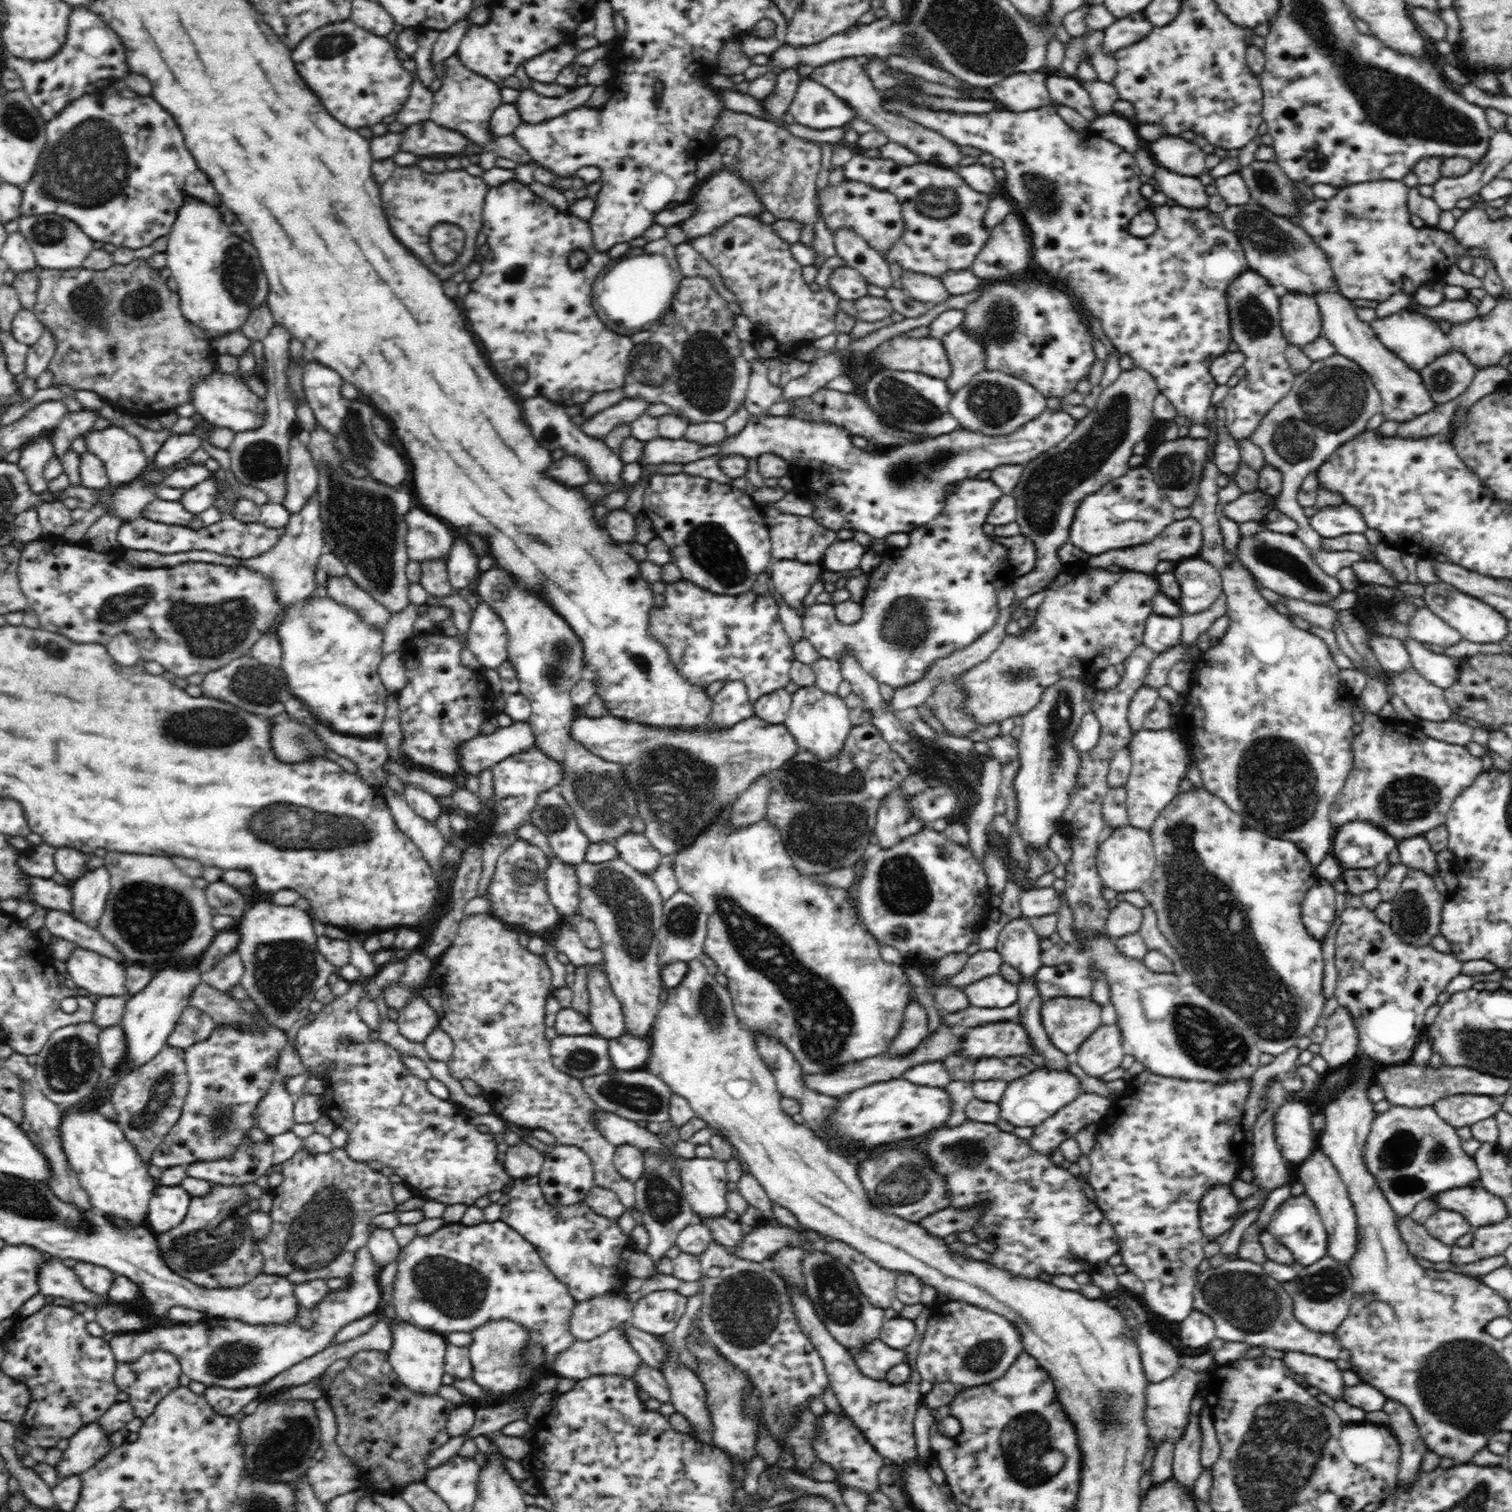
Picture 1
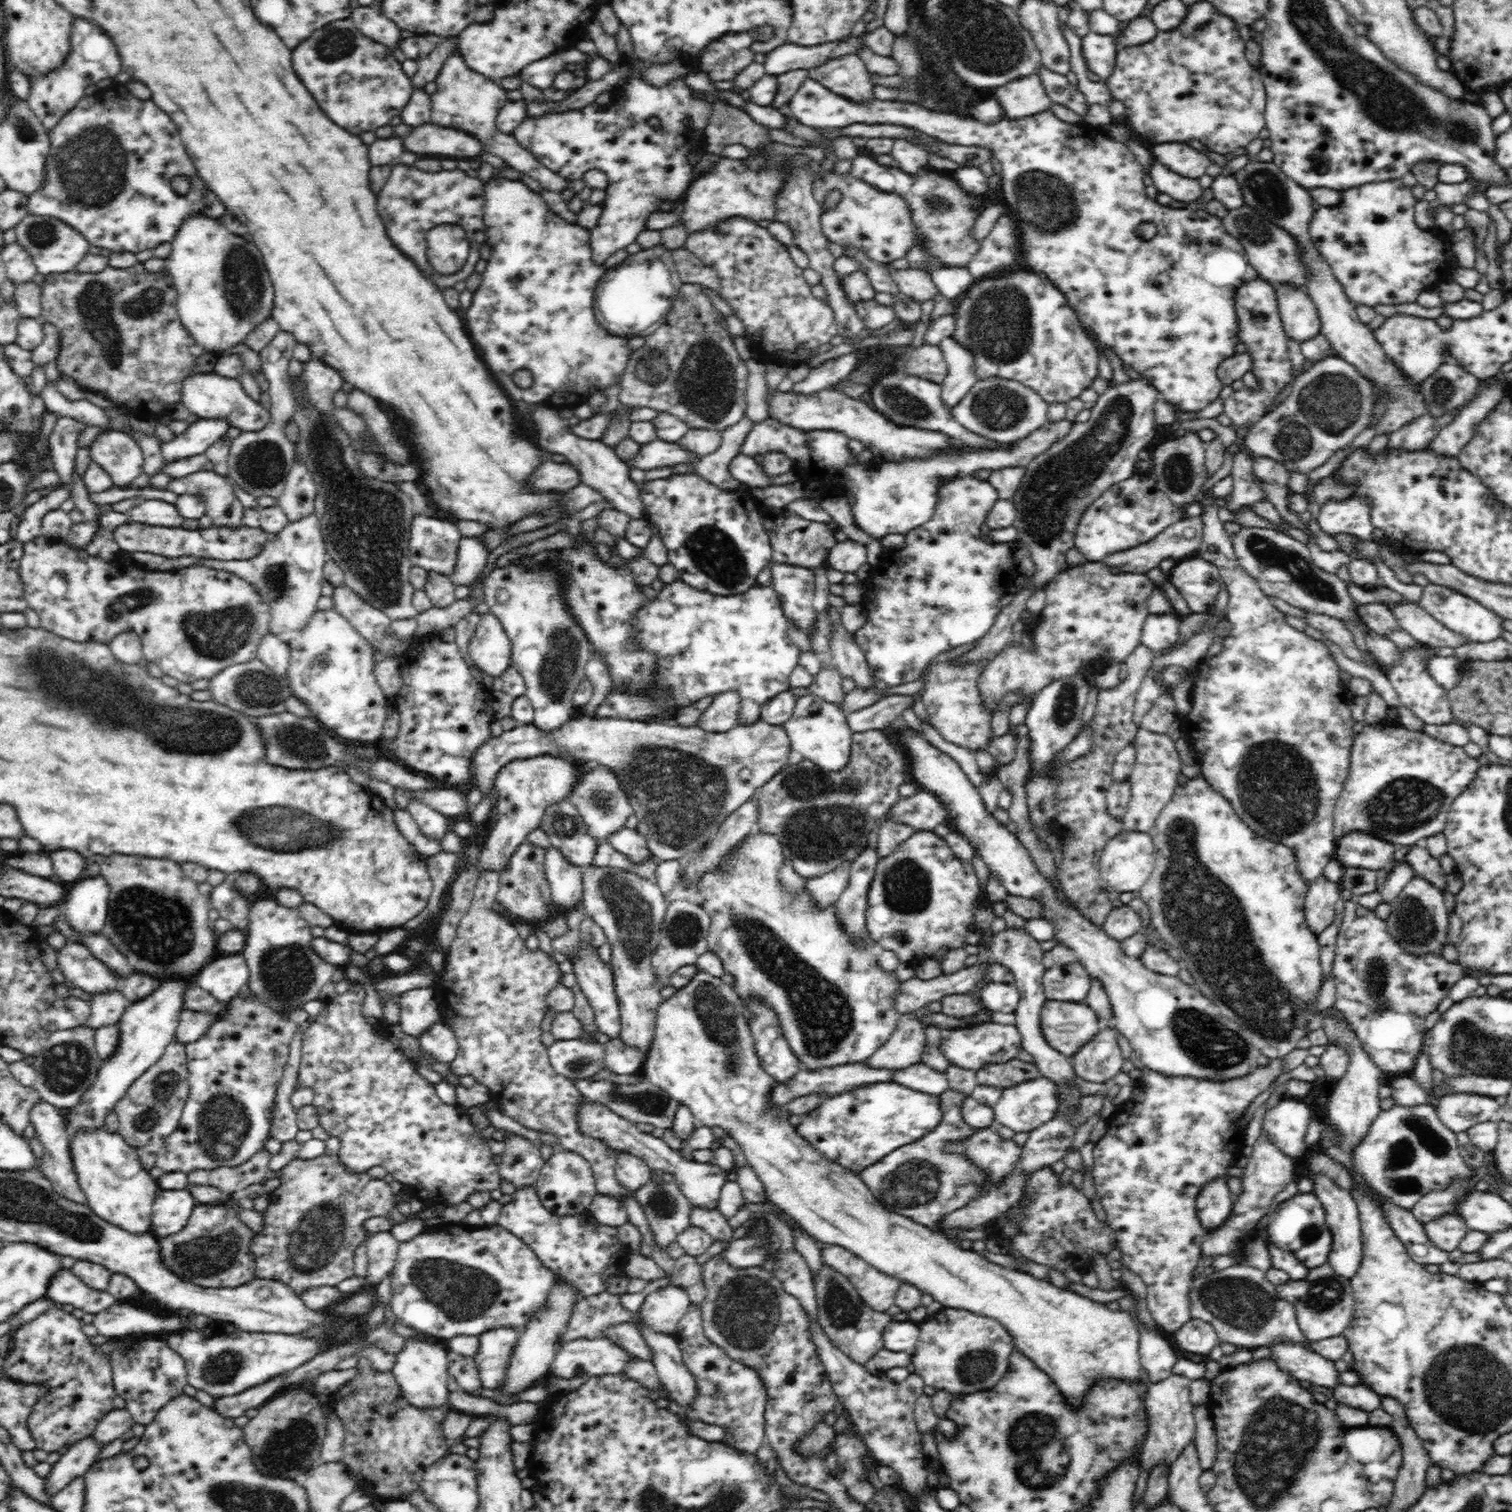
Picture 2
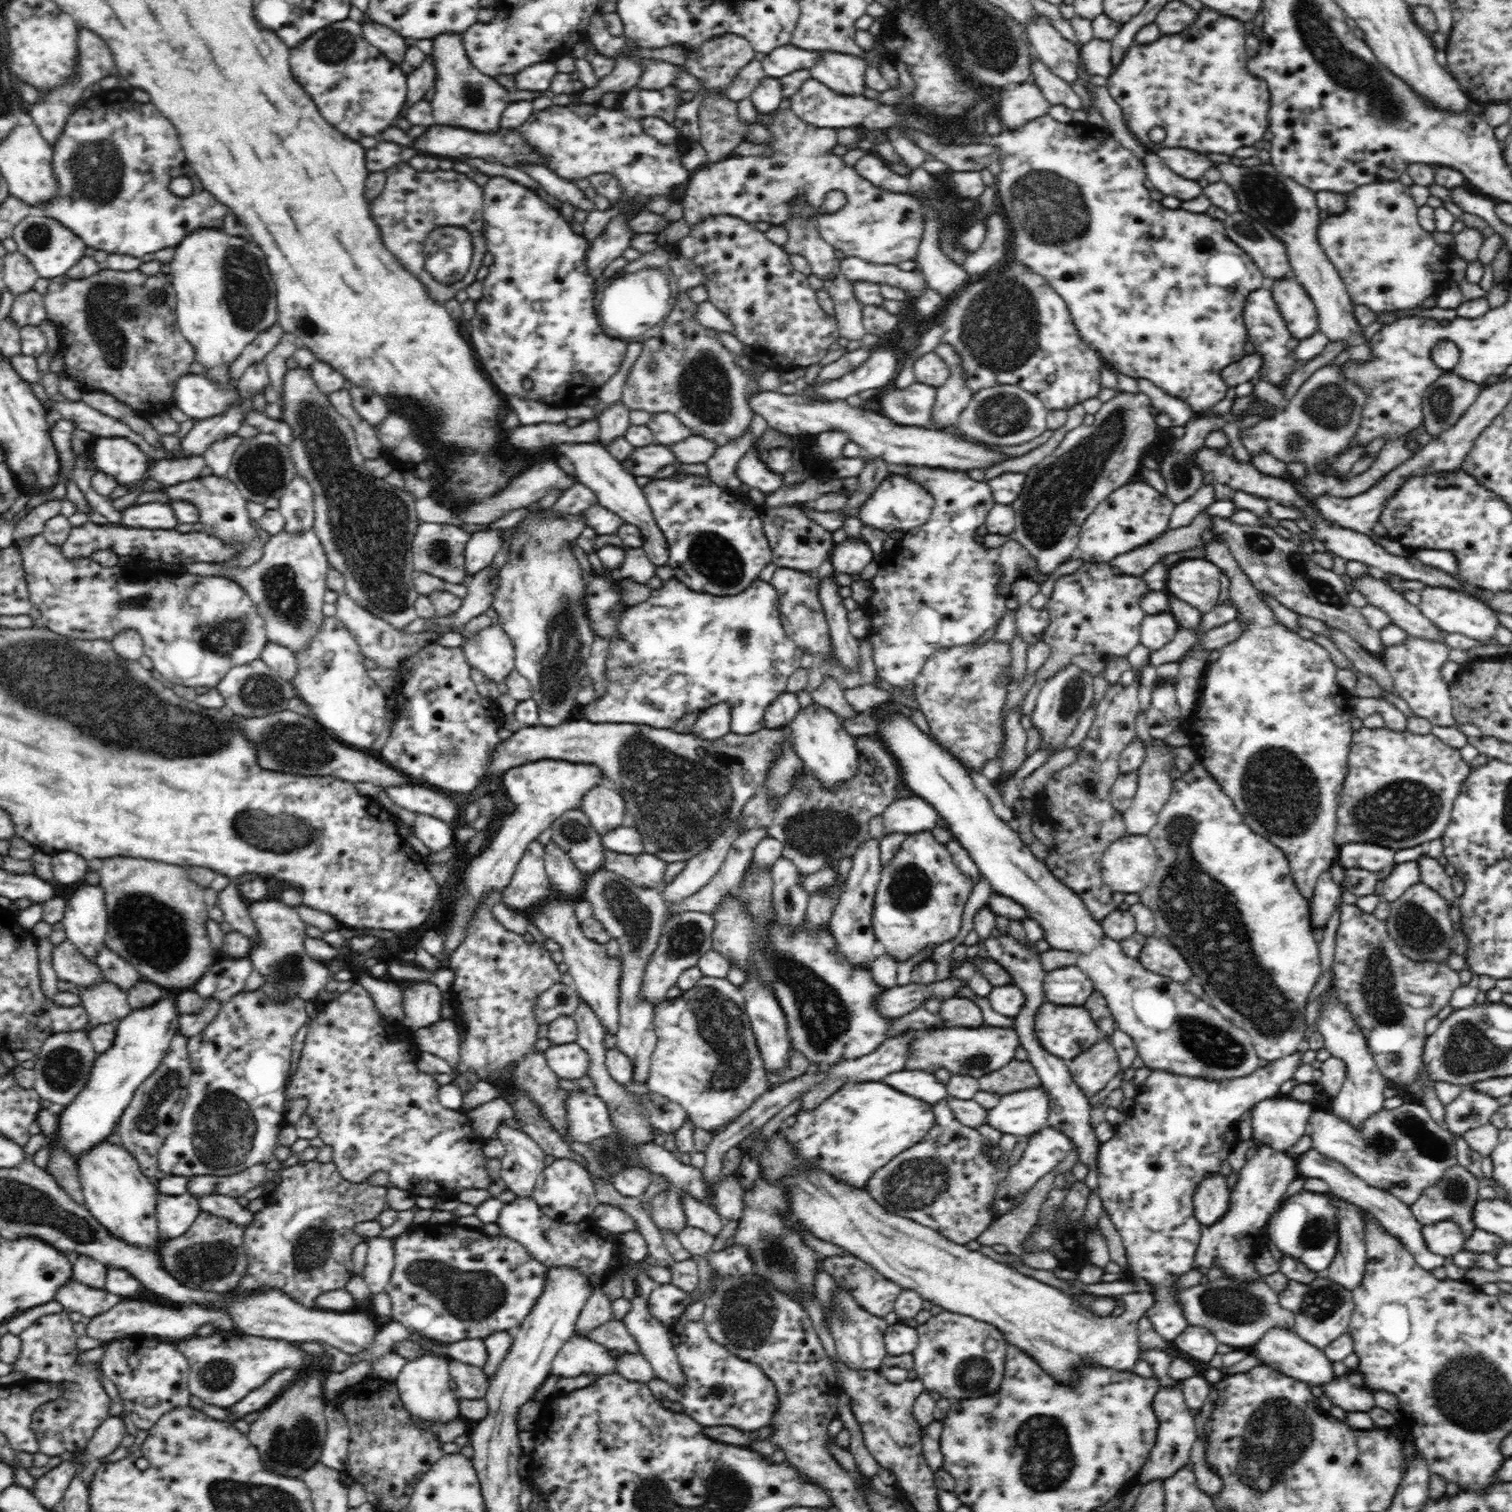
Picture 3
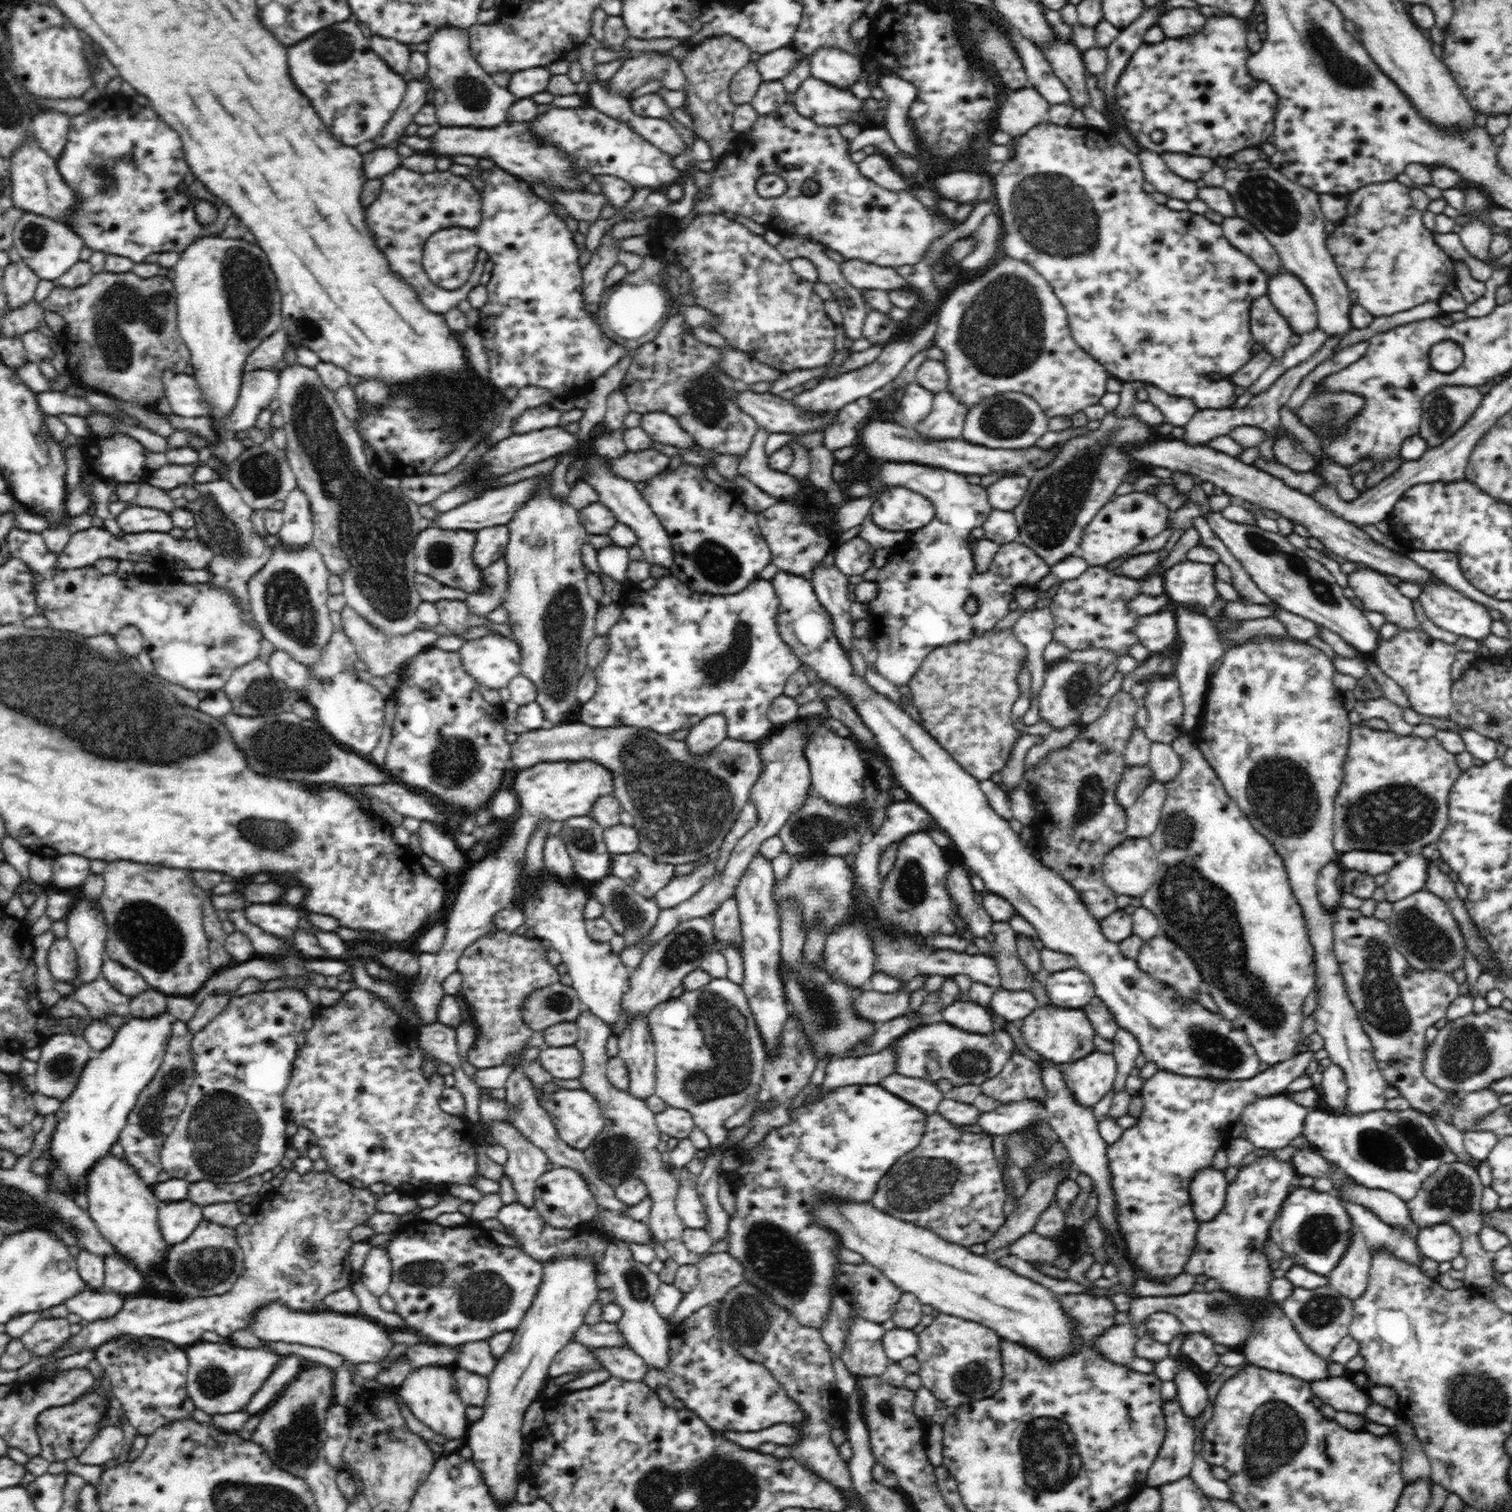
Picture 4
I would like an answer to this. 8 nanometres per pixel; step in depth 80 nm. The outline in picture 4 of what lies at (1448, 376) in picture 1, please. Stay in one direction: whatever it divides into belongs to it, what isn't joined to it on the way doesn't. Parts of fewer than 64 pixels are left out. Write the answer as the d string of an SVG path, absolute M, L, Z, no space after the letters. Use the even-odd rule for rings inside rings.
M1452 383L1430 391L1423 400L1423 415L1419 426L1420 438L1425 440L1427 446L1438 446L1448 435L1462 428L1464 422L1468 422L1468 418L1474 414L1474 410L1482 402L1482 396L1476 387Z

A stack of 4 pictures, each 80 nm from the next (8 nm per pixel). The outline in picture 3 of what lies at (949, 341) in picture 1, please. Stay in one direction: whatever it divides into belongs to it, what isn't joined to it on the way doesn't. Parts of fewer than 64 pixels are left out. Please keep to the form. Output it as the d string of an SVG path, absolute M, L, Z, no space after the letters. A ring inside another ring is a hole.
M941 342L934 348L934 352L950 368L948 380L937 388L937 398L933 406L933 410L938 410L938 414L934 414L936 428L950 432L949 428L957 425L960 420L960 412L968 406L972 393L963 378L962 361L950 344Z

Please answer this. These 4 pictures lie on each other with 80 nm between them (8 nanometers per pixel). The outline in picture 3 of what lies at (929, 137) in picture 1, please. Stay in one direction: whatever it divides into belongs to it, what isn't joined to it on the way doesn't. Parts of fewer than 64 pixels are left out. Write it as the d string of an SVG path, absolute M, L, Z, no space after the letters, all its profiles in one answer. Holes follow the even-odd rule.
M828 52L809 69L812 77L840 94L862 95L866 88L866 62L862 57Z

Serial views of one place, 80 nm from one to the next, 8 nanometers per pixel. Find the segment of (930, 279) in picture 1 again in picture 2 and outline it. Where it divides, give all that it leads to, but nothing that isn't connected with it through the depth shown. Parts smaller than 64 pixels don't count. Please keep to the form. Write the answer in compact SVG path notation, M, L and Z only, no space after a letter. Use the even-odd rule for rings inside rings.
M889 266L890 277L899 287L899 291L911 297L916 302L924 300L939 300L942 295L938 287L932 283L930 275L920 269L894 269Z

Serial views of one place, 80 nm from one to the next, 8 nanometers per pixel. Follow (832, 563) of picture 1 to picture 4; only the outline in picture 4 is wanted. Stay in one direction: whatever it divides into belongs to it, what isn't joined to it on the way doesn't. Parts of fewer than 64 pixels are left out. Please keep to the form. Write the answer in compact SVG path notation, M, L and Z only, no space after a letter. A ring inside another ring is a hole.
M859 536L843 542L835 553L835 568L846 576L864 574L873 566L876 549Z

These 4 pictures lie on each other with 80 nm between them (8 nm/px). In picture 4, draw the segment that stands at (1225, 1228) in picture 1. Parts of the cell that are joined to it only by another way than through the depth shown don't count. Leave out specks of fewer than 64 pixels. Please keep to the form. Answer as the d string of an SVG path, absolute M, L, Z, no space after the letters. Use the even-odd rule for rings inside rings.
M1213 1166L1197 1174L1190 1186L1190 1199L1198 1222L1213 1221L1222 1212L1228 1188L1225 1174Z

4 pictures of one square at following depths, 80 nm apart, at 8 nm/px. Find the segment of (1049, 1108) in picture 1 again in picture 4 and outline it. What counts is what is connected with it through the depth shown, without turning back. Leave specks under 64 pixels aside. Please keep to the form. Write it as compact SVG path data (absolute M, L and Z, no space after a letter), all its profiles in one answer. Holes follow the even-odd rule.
M1022 1100L999 1104L992 1112L980 1113L975 1124L982 1127L989 1135L1009 1135L1022 1132L1027 1126L1044 1119L1044 1106L1039 1100Z

